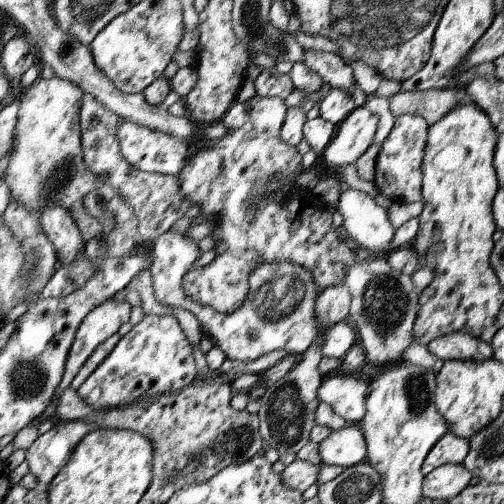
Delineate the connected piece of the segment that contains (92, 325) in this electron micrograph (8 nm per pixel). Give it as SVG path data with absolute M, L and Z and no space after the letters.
M108 300L95 307L82 320L68 354L62 387L68 388L94 350L129 322L131 308L126 301Z

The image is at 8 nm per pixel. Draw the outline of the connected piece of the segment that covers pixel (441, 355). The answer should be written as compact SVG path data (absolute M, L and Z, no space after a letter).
M462 331L437 337L427 344L427 348L442 362L455 359L482 361L493 358L493 351L488 343Z

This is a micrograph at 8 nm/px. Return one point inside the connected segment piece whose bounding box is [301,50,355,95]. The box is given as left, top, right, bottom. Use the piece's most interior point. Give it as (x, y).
(333, 70)

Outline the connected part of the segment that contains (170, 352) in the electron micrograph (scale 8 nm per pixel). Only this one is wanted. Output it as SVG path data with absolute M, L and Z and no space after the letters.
M145 316L144 320L136 324L128 334L126 334L116 344L112 353L84 380L81 388L76 391L79 398L84 400L92 409L116 408L130 404L132 400L140 396L148 396L151 392L154 398L166 393L179 393L185 387L192 384L197 376L193 348L183 334L178 320L172 316Z

